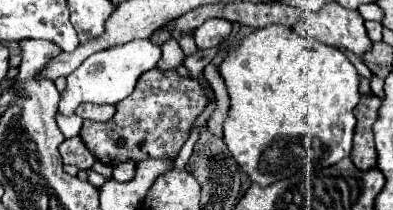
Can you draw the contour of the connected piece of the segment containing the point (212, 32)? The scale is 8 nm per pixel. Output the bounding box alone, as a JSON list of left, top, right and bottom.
[194,18,232,50]

